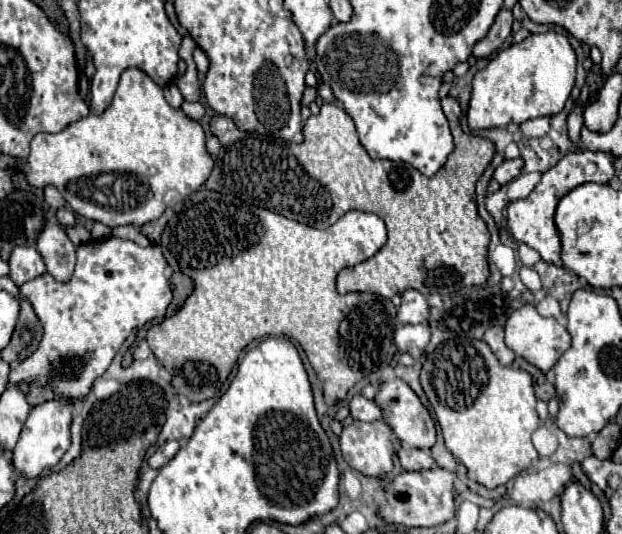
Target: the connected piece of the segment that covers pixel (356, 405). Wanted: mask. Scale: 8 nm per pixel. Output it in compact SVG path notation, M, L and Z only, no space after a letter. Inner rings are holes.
M356 395L350 401L350 415L358 421L372 421L372 419L376 421L376 419L382 417L382 411L374 401L370 401L362 395Z

